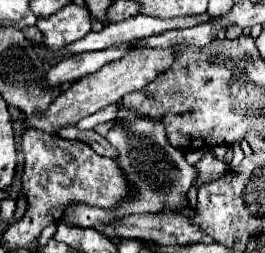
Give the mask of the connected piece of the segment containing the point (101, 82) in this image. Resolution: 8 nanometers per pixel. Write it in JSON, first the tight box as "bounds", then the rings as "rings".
{"bounds":[31,48,175,134],"rings":[[[147,48],[147,50],[129,50],[125,58],[111,62],[109,66],[103,66],[97,74],[85,76],[79,82],[75,82],[67,92],[63,92],[45,112],[31,116],[31,126],[55,134],[57,128],[61,126],[69,126],[69,124],[77,124],[81,118],[101,110],[107,104],[119,102],[125,94],[141,90],[147,82],[151,82],[159,72],[163,72],[165,68],[169,68],[169,64],[173,62],[173,52],[175,48],[165,48],[165,50],[155,50],[155,48]]]}

